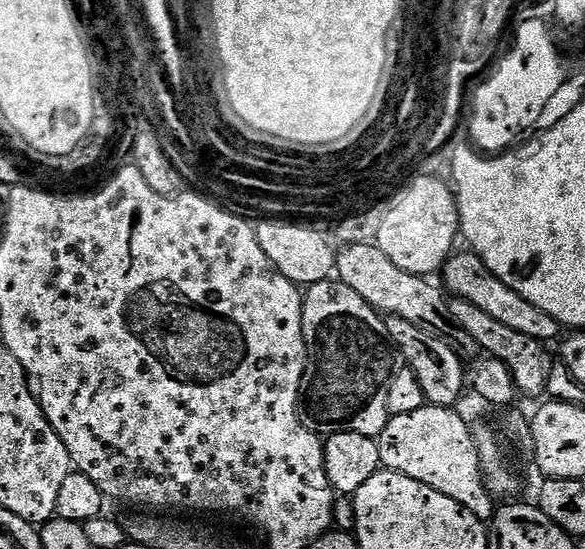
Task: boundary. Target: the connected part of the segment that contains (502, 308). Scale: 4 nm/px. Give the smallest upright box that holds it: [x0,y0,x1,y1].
[443,252,563,344]

